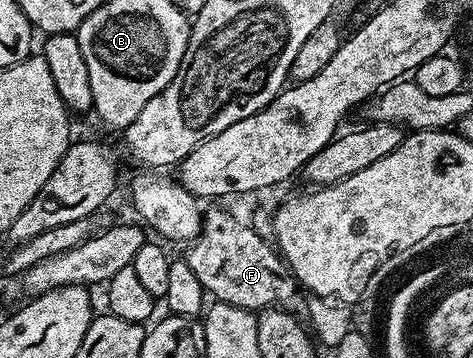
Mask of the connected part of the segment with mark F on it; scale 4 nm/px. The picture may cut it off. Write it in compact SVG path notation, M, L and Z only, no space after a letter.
M215 206L204 213L200 233L188 245L189 253L184 253L183 259L195 270L195 278L206 293L216 301L241 307L252 312L261 312L267 308L279 307L294 316L301 318L307 313L306 297L299 293L299 286L293 279L288 265L280 257L280 253L269 245L251 228L248 223L229 216L222 207Z

